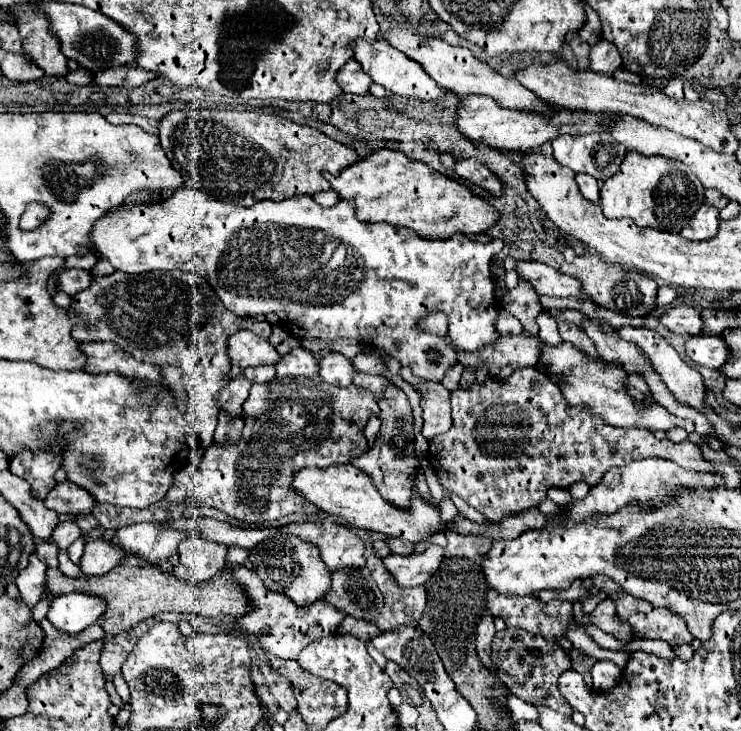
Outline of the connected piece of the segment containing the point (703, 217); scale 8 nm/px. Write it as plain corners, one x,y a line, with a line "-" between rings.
702,206
692,220
682,228
682,236
688,240
708,240
718,232
718,224
720,224
720,216
718,210
714,206

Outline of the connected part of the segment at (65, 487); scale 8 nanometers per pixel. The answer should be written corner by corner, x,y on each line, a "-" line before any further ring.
60,482
44,500
44,506
58,512
58,514
80,514
80,512
90,512
90,508
94,506
94,498
92,494
88,494
88,490
76,486
74,482

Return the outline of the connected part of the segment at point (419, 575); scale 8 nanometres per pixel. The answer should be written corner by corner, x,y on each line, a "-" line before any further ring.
432,544
422,554
408,554
408,556
386,556
382,558
386,570
396,578
398,586
410,588
428,582
428,578
438,570
444,558
444,548

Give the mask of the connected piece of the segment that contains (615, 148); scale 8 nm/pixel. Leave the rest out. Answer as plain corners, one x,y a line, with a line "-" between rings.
594,132
584,136
558,136
552,140
554,158
572,168
574,172
584,172
596,180
606,180
618,172
624,160
624,146
614,142
610,134

